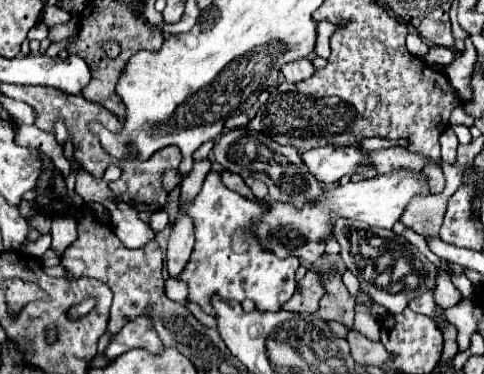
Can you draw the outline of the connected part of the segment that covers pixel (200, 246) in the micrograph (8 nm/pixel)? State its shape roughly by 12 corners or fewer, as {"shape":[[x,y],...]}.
{"shape":[[207,173],[181,203],[195,249],[177,277],[207,315],[213,295],[279,311],[299,259],[277,259],[249,227],[255,199]]}

